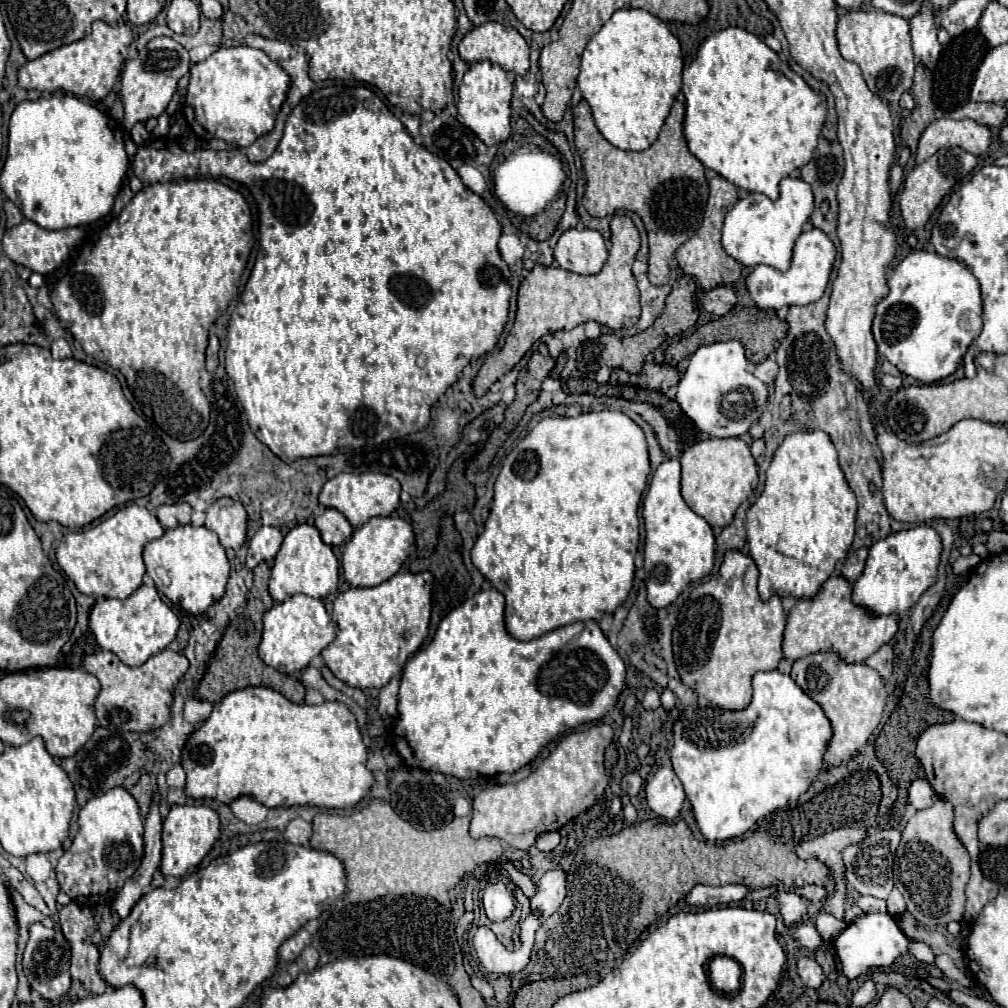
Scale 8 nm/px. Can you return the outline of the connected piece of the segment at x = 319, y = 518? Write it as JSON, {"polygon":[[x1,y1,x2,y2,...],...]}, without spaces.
{"polygon":[[324,509,320,515,316,515,314,523,322,535,322,541,330,547,338,547,348,541,354,531,348,519,336,509]]}

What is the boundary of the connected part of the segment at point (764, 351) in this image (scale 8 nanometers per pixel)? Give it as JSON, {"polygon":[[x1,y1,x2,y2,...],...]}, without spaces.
{"polygon":[[758,307,732,309,724,317,698,327,690,337,682,339,682,343,684,343,684,357,688,357,690,353,694,353,702,345,710,345,710,343,716,343,716,341,738,339,742,345,746,343,746,357,748,357,748,361,750,363,762,363,772,351,776,351,780,347,780,341,786,337,786,331,788,331,786,321,778,319,774,311,762,311]]}

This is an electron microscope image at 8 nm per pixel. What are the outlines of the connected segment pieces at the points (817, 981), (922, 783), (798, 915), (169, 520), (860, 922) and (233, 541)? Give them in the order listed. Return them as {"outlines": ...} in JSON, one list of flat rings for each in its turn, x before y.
{"outlines":[[[802,957,798,961,798,975,800,975,802,983,806,987,812,987,812,989,818,989,822,985,822,981,824,981,822,967,814,959,810,959,810,957]],[[916,779,910,789,908,789,908,803,916,809,926,809,930,807,934,801,938,801,938,795,934,793,934,789,928,785,926,779]],[[778,893,778,909,786,927,798,925,804,917,804,901,794,893]],[[188,503,160,505,160,507,156,509,156,517,158,517,158,521,162,523,164,529,190,523,190,513,192,513,192,507,190,507]],[[866,913,854,923,850,923,836,939,834,939,834,951,838,959,840,973,852,981,858,975,866,973,868,969,876,967,888,967,892,961,902,953,902,949,908,949,908,939,900,931,898,923,888,913]],[[230,497,218,499,206,511,206,527,218,535,224,549,238,549,246,541,246,509]]]}

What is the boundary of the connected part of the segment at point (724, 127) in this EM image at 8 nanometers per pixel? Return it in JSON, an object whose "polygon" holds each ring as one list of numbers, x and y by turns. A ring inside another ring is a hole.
{"polygon":[[740,27,722,29,698,47,696,59,684,71,682,93,686,97,684,137,690,153,736,187,764,193,772,201,778,199,778,183,812,159,826,117,824,97,814,93,764,41]]}

